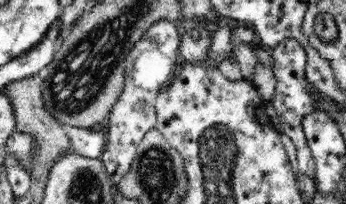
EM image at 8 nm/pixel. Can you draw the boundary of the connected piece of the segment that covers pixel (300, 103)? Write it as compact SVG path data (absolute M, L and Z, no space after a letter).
M295 39L283 40L275 48L271 48L274 68L270 75L277 82L276 92L270 101L275 107L279 121L283 125L283 133L287 135L295 145L298 158L298 170L311 178L315 178L315 159L313 158L310 146L307 143L305 132L303 131L303 119L305 115L310 115L313 111L319 111L321 106L329 102L329 97L319 93L315 87L309 84L306 78L306 50Z

